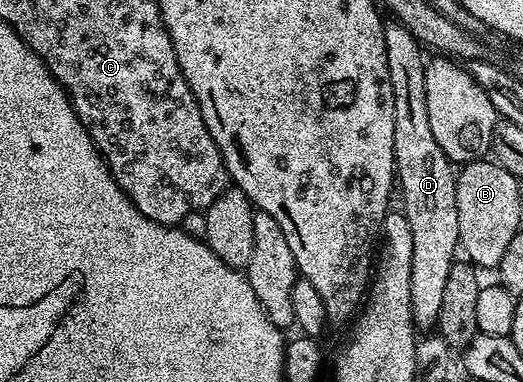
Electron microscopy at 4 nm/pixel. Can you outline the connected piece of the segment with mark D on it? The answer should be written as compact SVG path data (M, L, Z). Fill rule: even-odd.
M387 23L384 27L384 50L388 58L388 78L392 82L394 99L394 167L396 184L402 188L402 204L408 222L412 226L412 314L419 329L433 329L438 322L440 302L444 299L444 282L456 263L454 251L459 251L459 219L456 208L456 168L440 150L440 145L432 134L432 125L428 123L428 102L424 94L424 74L427 61L422 60L423 45L419 44L402 24Z

